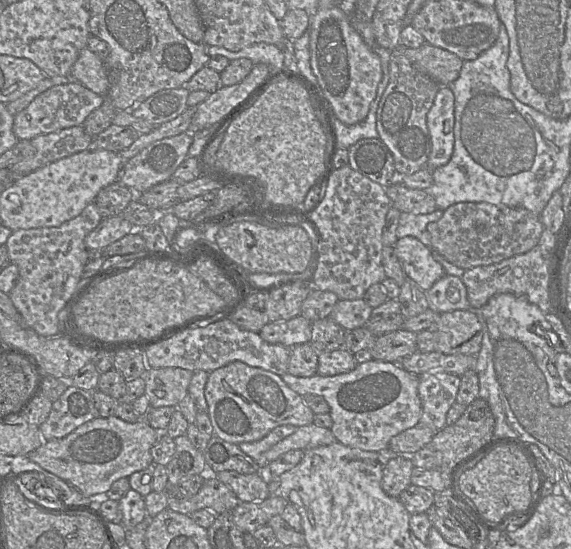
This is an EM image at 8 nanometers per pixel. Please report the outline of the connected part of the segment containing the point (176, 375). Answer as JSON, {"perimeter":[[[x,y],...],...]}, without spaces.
{"perimeter":[[[148,368],[144,374],[145,394],[151,408],[176,407],[188,393],[193,372],[183,368]]]}

